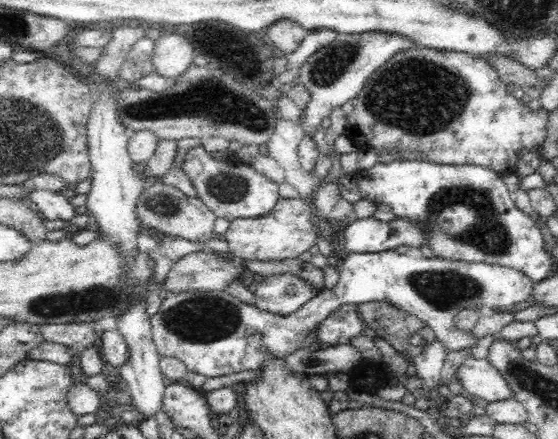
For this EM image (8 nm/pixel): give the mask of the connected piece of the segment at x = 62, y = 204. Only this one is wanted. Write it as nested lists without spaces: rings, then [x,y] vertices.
[[[31,182],[22,184],[24,191],[24,199],[27,202],[36,203],[38,209],[44,213],[47,219],[63,219],[67,223],[76,214],[76,208],[70,204],[70,200],[62,195],[61,192],[50,192],[44,190],[36,190]]]

